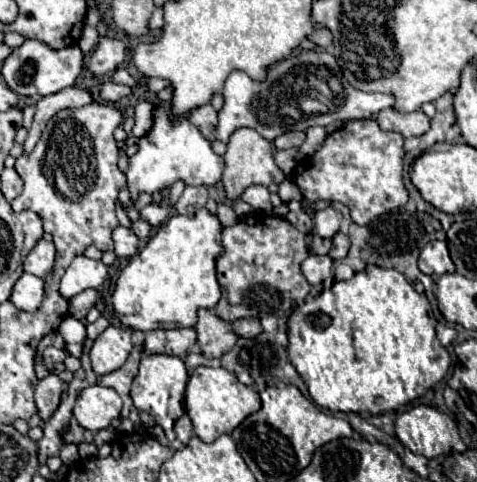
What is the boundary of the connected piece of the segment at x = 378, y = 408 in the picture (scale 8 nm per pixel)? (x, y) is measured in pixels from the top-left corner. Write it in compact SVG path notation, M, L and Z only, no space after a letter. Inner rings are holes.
M368 264L362 270L354 270L354 276L350 280L336 281L334 286L330 289L323 290L320 295L309 299L308 302L304 302L302 306L298 306L290 320L288 320L288 338L290 338L290 344L288 344L288 358L290 362L294 364L294 368L298 370L298 374L304 378L306 386L308 386L308 392L312 396L312 400L320 406L320 408L326 408L330 412L370 412L370 414L384 414L384 412L394 412L398 410L400 406L420 398L426 394L428 388L432 388L434 384L438 384L446 372L448 372L448 366L450 366L450 354L448 350L438 342L436 338L436 332L434 332L434 326L436 326L436 318L432 314L432 306L428 302L428 298L424 294L418 294L410 282L398 272L398 270L386 270L386 268L380 268L380 266L374 266L374 264ZM324 315L329 316L329 322L324 322Z

